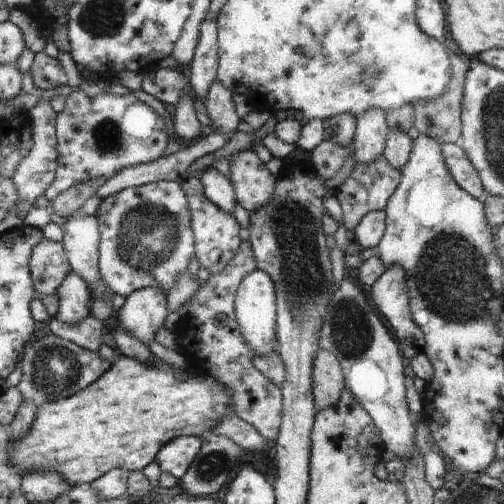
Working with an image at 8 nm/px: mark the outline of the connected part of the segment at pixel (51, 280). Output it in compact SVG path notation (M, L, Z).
M44 240L35 248L30 260L34 285L42 295L57 295L67 276L74 272L62 242Z

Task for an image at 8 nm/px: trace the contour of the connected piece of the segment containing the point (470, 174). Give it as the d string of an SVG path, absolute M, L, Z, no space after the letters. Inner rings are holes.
M439 143L439 150L447 172L455 181L455 184L470 194L475 200L483 201L487 196L485 190L481 186L481 182L475 172L475 168L471 166L471 162L467 160L467 156L463 150L457 145L449 143Z

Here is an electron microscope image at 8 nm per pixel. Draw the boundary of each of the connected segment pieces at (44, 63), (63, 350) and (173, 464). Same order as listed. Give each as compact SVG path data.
M43 52L37 53L36 56L37 59L30 70L35 88L53 90L53 88L59 88L63 84L69 84L67 72L59 60L49 57Z
M53 334L30 343L21 356L19 366L22 377L17 386L23 398L35 402L38 407L57 398L73 396L81 389L90 387L103 374L111 370L117 364L118 359L117 356L111 360L103 359L99 352L87 350L72 340L59 338Z
M200 437L174 438L173 441L169 441L159 450L156 462L162 472L169 472L169 474L174 474L179 480L182 480L201 448L202 441Z

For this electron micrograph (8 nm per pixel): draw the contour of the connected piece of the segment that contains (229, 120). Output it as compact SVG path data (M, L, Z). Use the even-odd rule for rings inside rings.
M213 80L209 85L203 102L207 116L211 120L211 131L219 134L236 132L240 118L234 110L230 92L223 88L217 80Z

